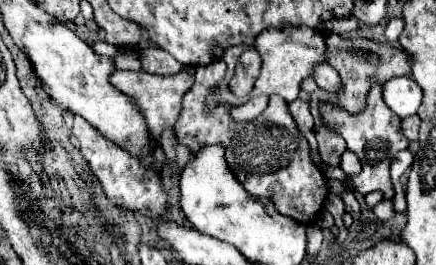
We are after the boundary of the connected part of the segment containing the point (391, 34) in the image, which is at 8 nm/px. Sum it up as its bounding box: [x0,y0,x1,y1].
[386,18,404,44]

